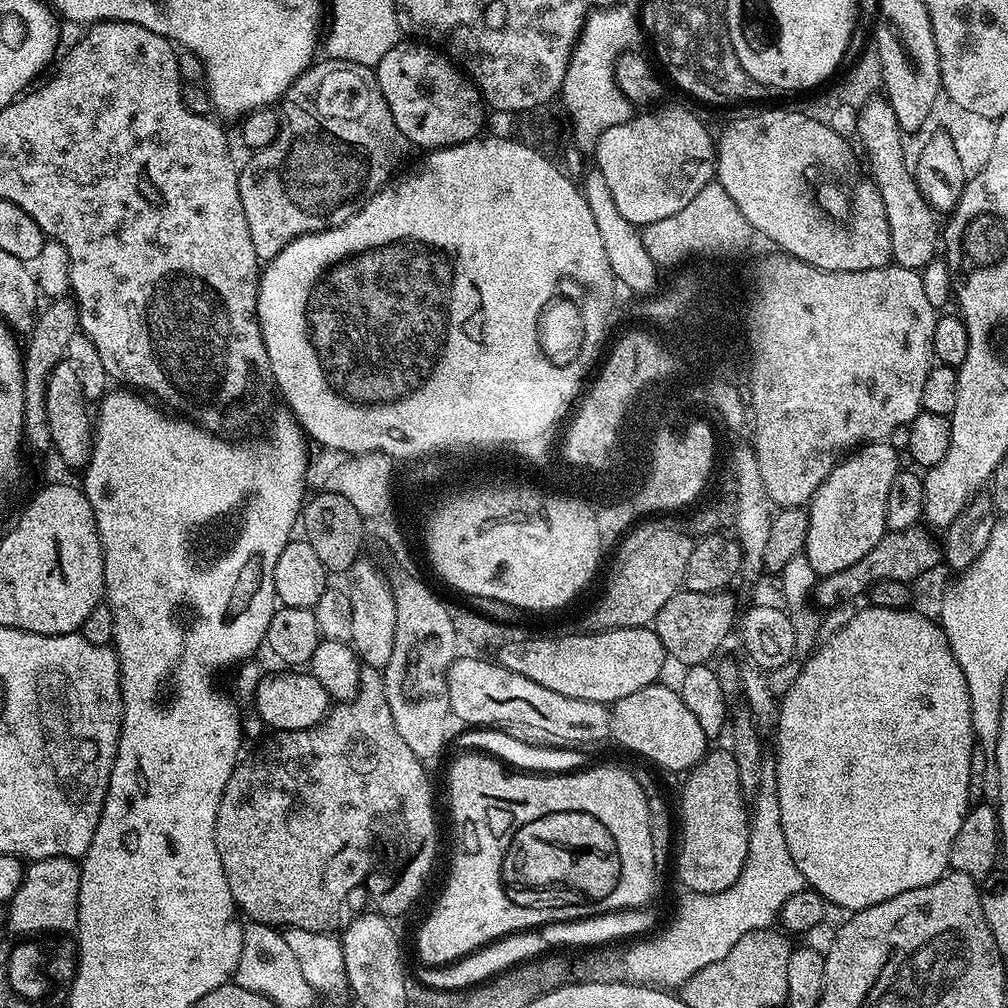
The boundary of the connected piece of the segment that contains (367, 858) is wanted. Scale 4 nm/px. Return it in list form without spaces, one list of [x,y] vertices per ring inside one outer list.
[[[325,722],[317,724],[315,728],[272,734],[272,737],[257,750],[253,760],[241,759],[233,768],[216,815],[218,854],[222,858],[222,870],[226,874],[226,882],[230,882],[230,890],[232,897],[236,899],[237,909],[245,917],[248,915],[249,921],[260,924],[301,928],[311,932],[328,932],[336,911],[345,907],[346,901],[340,896],[342,890],[359,889],[359,884],[373,872],[376,875],[372,880],[375,911],[389,918],[402,915],[419,898],[420,891],[424,888],[424,879],[432,868],[432,855],[436,852],[436,808],[432,805],[432,784],[428,781],[428,772],[424,768],[427,768],[425,761],[416,757],[414,751],[406,746],[402,734],[398,734],[391,722],[385,724]]]

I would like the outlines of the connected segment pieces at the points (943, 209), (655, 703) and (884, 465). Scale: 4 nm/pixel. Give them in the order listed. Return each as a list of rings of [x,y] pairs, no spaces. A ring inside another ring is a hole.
[[[943,92],[936,95],[933,104],[928,104],[928,116],[922,126],[914,132],[907,133],[904,159],[907,161],[912,176],[915,178],[916,186],[923,198],[937,213],[951,213],[959,200],[953,198],[952,204],[937,204],[928,196],[924,186],[922,186],[922,172],[948,172],[956,171],[958,174],[957,191],[959,194],[964,192],[964,188],[984,169],[985,163],[989,161],[990,153],[994,150],[994,141],[997,138],[997,121],[974,111],[963,110]],[[931,152],[937,152],[937,156],[932,156],[928,160]]]
[[[657,682],[638,690],[634,694],[626,694],[626,698],[616,701],[610,708],[610,736],[617,740],[624,748],[629,748],[632,752],[637,752],[640,756],[645,756],[648,760],[653,760],[660,768],[665,768],[668,772],[687,773],[696,767],[704,759],[710,748],[710,738],[702,734],[702,726],[698,726],[698,721],[694,719],[694,714],[690,714],[690,709],[686,707],[686,702],[682,702],[679,691],[667,688],[662,682]]]
[[[877,442],[874,444],[865,444],[845,455],[840,463],[836,464],[830,470],[830,474],[818,486],[818,490],[812,496],[807,505],[808,513],[808,533],[802,555],[810,562],[817,577],[829,576],[842,570],[846,566],[854,566],[858,558],[866,558],[874,546],[882,539],[888,527],[886,522],[886,498],[890,498],[890,486],[894,478],[902,471],[901,453],[894,450],[887,442]]]

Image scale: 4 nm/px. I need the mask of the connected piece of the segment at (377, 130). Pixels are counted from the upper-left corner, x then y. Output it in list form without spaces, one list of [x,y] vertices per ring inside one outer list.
[[[321,60],[321,64],[313,63],[284,91],[278,101],[280,129],[274,142],[253,151],[238,172],[242,210],[246,210],[246,226],[250,226],[254,254],[260,262],[272,260],[298,236],[325,232],[347,222],[362,204],[391,181],[388,179],[392,171],[410,148],[376,85],[373,69],[345,60]]]

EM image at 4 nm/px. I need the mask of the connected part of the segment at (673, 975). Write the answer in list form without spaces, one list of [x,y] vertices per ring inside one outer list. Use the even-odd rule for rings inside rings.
[[[764,762],[761,766],[761,781],[758,790],[750,800],[750,819],[748,821],[748,853],[742,866],[742,874],[725,892],[688,892],[680,900],[668,929],[661,936],[649,935],[629,943],[625,952],[620,952],[608,965],[604,972],[609,981],[627,982],[641,986],[663,986],[668,990],[679,989],[698,970],[710,966],[710,962],[718,962],[730,954],[732,944],[738,942],[746,934],[752,932],[752,924],[760,924],[760,904],[764,904],[764,872],[776,872],[776,892],[801,892],[806,886],[804,875],[792,876],[798,866],[792,868],[794,858],[790,858],[790,846],[786,846],[786,834],[782,834],[782,810],[778,810],[778,782],[776,766],[772,762]]]

